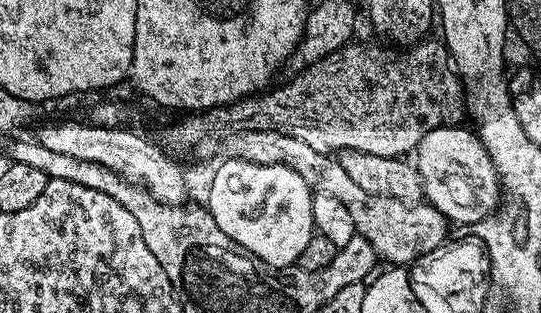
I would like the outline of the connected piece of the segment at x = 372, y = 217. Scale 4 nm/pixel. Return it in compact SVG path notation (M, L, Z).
M235 130L224 140L225 159L242 159L256 164L282 164L294 169L302 177L313 194L334 196L350 212L356 233L370 240L377 259L388 261L392 266L407 267L422 256L434 252L448 237L450 223L442 212L427 204L413 204L386 196L367 195L340 166L337 157L318 152L310 144L276 130Z

